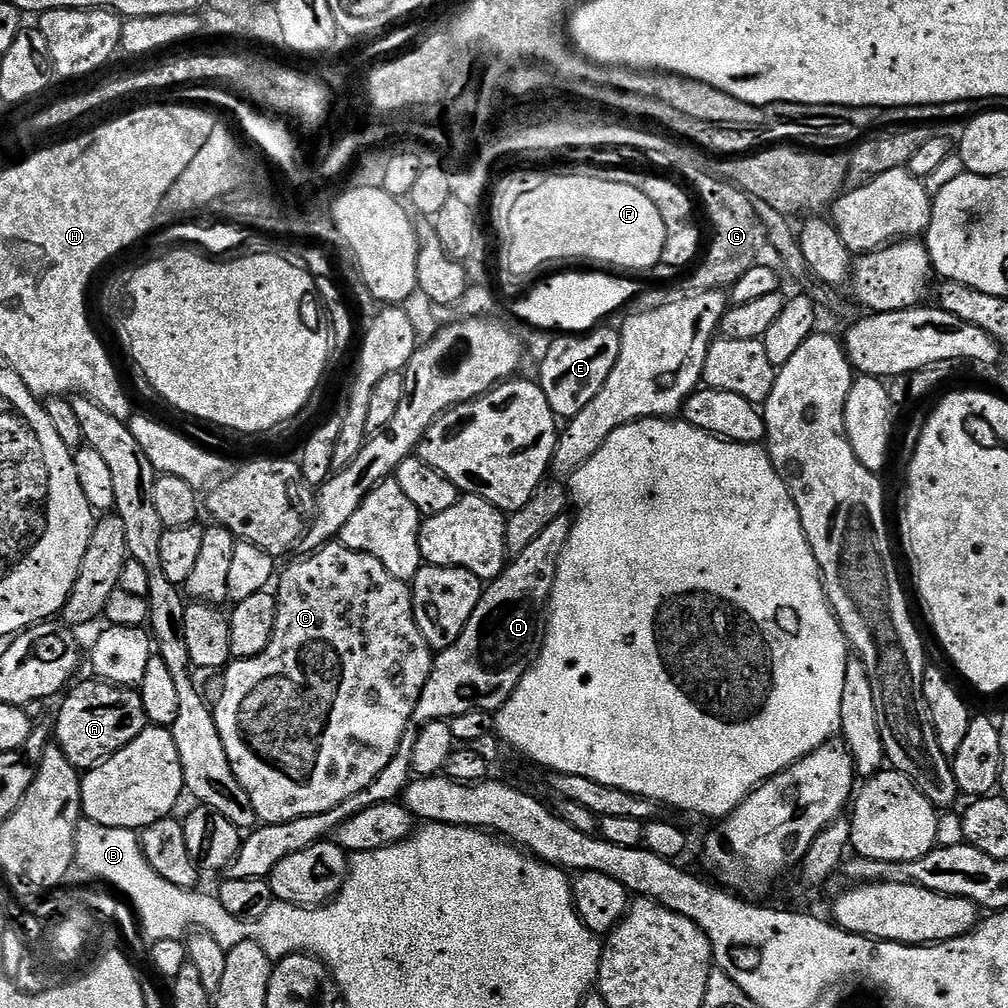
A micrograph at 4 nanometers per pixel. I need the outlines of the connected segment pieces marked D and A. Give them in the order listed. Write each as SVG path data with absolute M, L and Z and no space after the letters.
M568 514L554 518L554 522L550 522L550 526L546 526L546 530L542 530L542 534L538 534L538 538L534 538L534 542L530 542L530 546L526 546L522 554L511 557L504 573L481 591L478 606L474 606L474 614L470 614L470 622L466 622L466 630L462 630L458 642L443 649L433 659L432 673L426 686L422 686L418 706L414 706L411 726L406 730L400 749L396 751L386 770L382 770L382 774L378 774L378 778L374 778L374 782L370 782L366 790L358 790L358 794L334 806L334 810L294 818L281 824L264 824L249 831L243 837L238 854L227 866L227 879L265 879L274 870L274 866L282 862L282 858L331 837L336 827L346 822L346 818L354 818L354 814L375 804L399 801L409 780L414 776L412 751L417 730L427 726L431 720L449 721L458 714L466 714L475 708L493 714L499 712L500 707L514 694L520 679L532 667L532 661L540 657L544 635L548 633L548 603L554 590L560 555L572 529L572 521L573 517Z
M95 678L87 679L63 697L64 705L54 723L55 743L59 744L62 754L66 754L66 758L70 758L78 770L87 770L101 764L134 742L134 738L138 738L138 734L149 727L146 710L137 689L120 688L117 684L107 684Z

